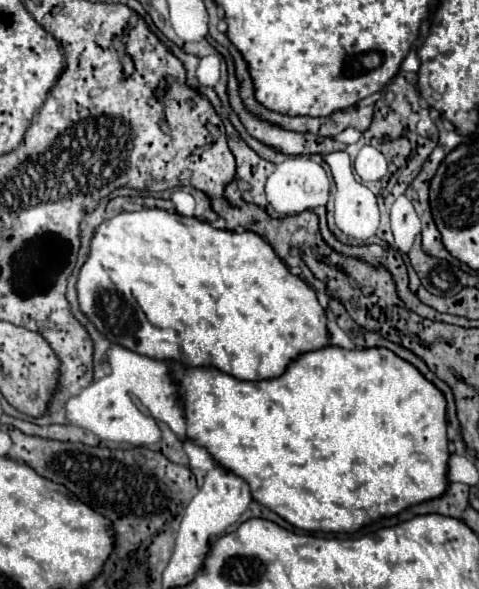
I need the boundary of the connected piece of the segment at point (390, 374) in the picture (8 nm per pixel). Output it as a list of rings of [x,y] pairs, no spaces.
[[[325,346],[321,350],[301,354],[295,362],[289,364],[289,368],[285,370],[283,376],[273,378],[273,380],[261,380],[261,382],[243,382],[243,380],[223,374],[215,368],[185,370],[179,364],[173,366],[173,374],[179,380],[179,398],[183,402],[185,418],[187,418],[187,438],[205,446],[221,466],[225,466],[233,474],[241,476],[249,484],[251,494],[259,504],[277,512],[281,518],[285,518],[289,524],[301,528],[301,530],[355,534],[373,522],[397,516],[399,512],[403,512],[415,504],[441,498],[447,492],[447,486],[449,486],[449,482],[447,482],[449,440],[447,440],[445,396],[413,364],[405,362],[403,358],[399,358],[397,354],[393,354],[387,348],[343,350],[339,346]]]

